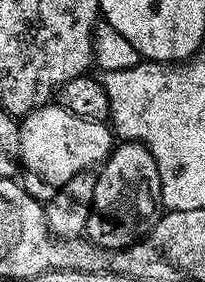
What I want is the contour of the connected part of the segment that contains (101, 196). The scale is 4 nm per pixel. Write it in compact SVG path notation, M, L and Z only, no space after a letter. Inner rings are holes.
M123 141L112 148L95 178L93 207L87 220L86 240L103 249L128 249L132 240L149 232L161 216L161 175L147 146Z

